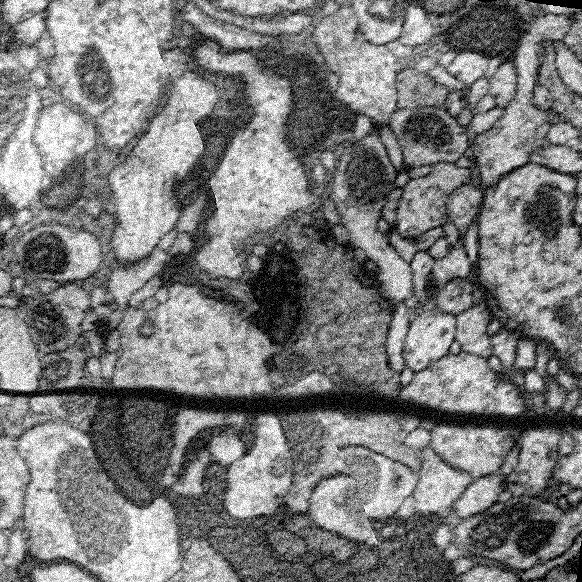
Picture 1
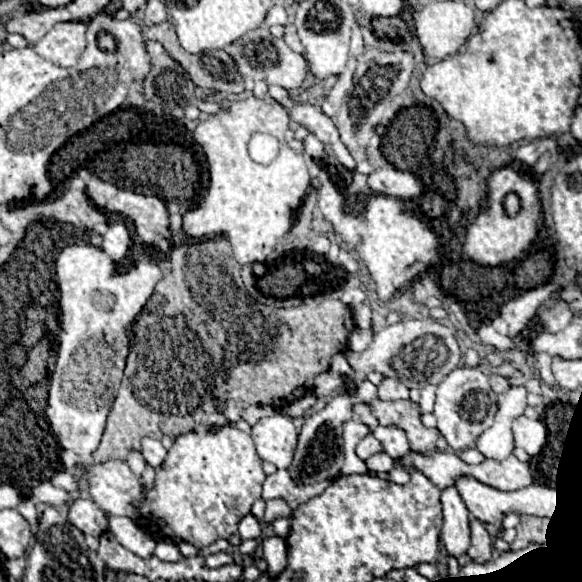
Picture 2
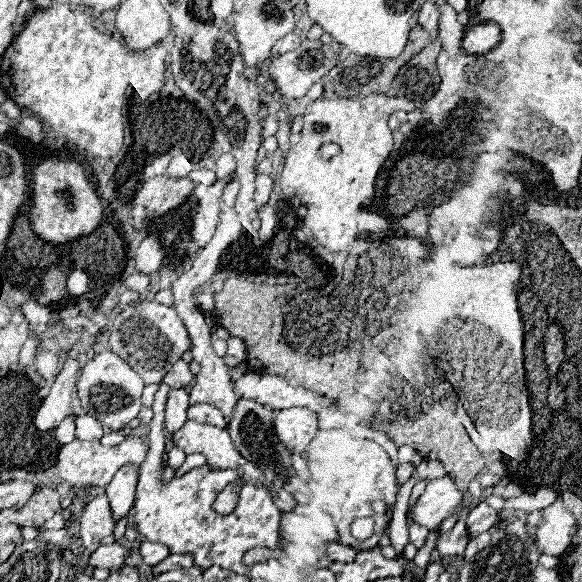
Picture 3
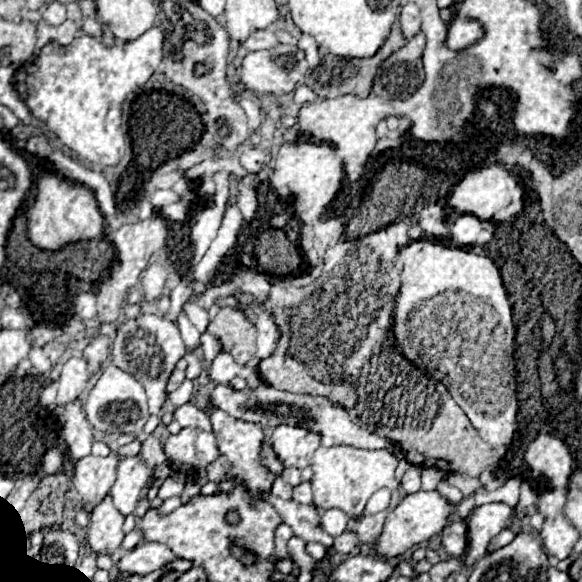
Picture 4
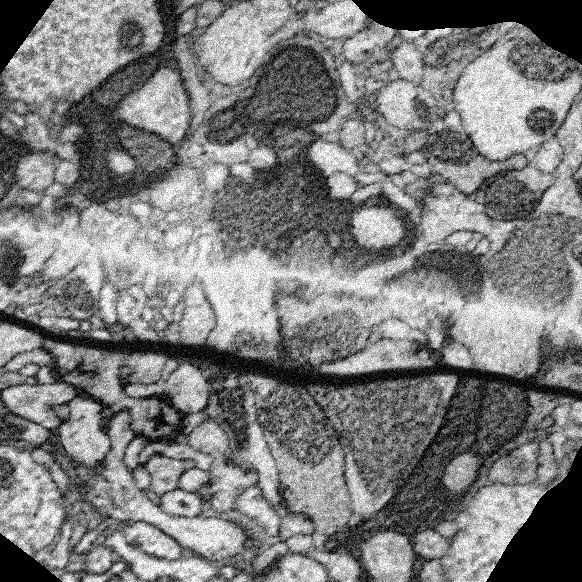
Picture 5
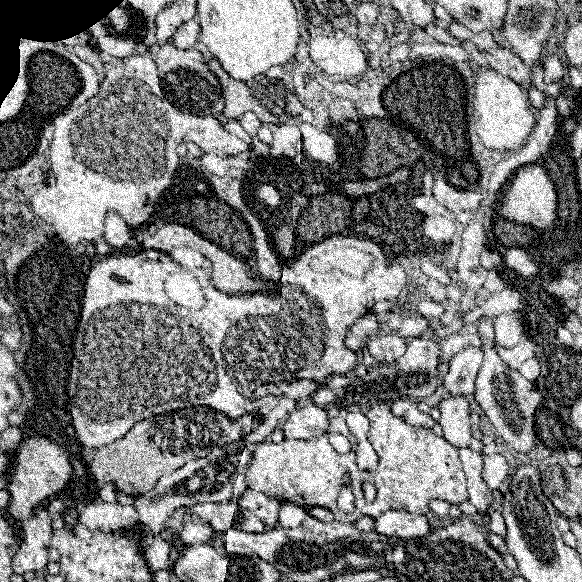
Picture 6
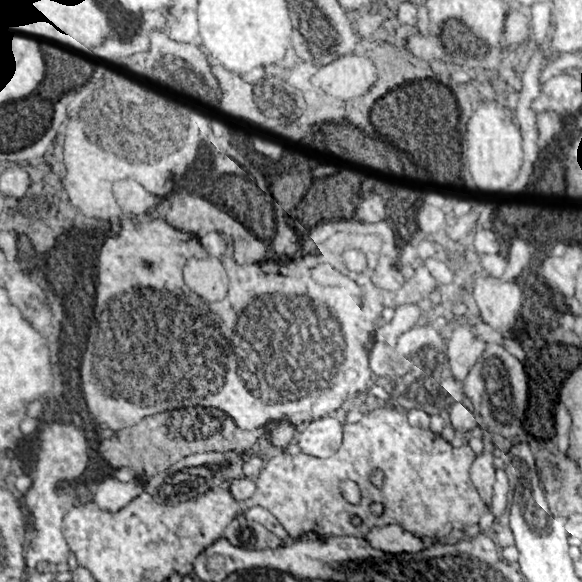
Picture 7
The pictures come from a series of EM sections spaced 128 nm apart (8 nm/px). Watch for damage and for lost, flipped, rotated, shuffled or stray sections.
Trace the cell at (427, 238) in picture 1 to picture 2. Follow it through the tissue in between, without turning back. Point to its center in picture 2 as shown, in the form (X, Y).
(362, 412)

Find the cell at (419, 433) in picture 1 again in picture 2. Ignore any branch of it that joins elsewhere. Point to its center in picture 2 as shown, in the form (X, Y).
(137, 462)

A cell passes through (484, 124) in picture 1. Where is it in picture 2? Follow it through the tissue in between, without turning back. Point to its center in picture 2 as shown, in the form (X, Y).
(472, 456)

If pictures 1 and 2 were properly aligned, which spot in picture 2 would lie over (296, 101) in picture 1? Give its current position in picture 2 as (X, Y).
(477, 276)

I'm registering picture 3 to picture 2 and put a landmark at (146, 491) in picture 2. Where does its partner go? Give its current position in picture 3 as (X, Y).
(424, 489)

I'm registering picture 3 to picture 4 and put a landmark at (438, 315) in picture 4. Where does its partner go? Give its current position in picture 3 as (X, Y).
(441, 328)

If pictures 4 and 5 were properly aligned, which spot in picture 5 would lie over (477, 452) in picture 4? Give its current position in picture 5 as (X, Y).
(336, 515)

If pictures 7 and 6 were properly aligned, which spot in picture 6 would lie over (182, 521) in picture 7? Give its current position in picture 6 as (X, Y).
(169, 535)

